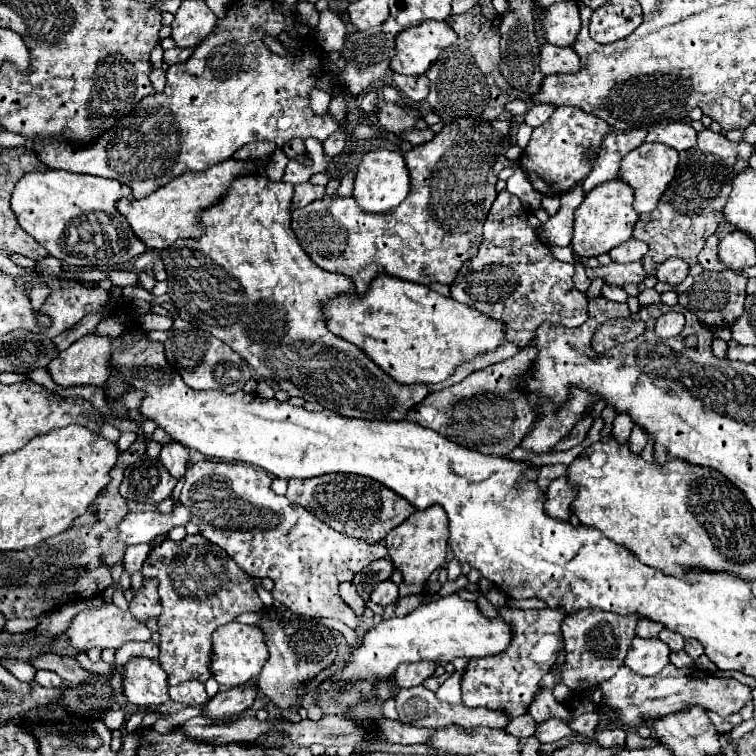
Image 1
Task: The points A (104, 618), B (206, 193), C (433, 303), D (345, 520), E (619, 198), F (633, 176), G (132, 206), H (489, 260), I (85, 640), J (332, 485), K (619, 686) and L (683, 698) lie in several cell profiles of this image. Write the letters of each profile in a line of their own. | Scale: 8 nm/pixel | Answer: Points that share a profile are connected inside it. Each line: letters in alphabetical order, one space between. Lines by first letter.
A I
B G
C
D J
E
F
H
K L

